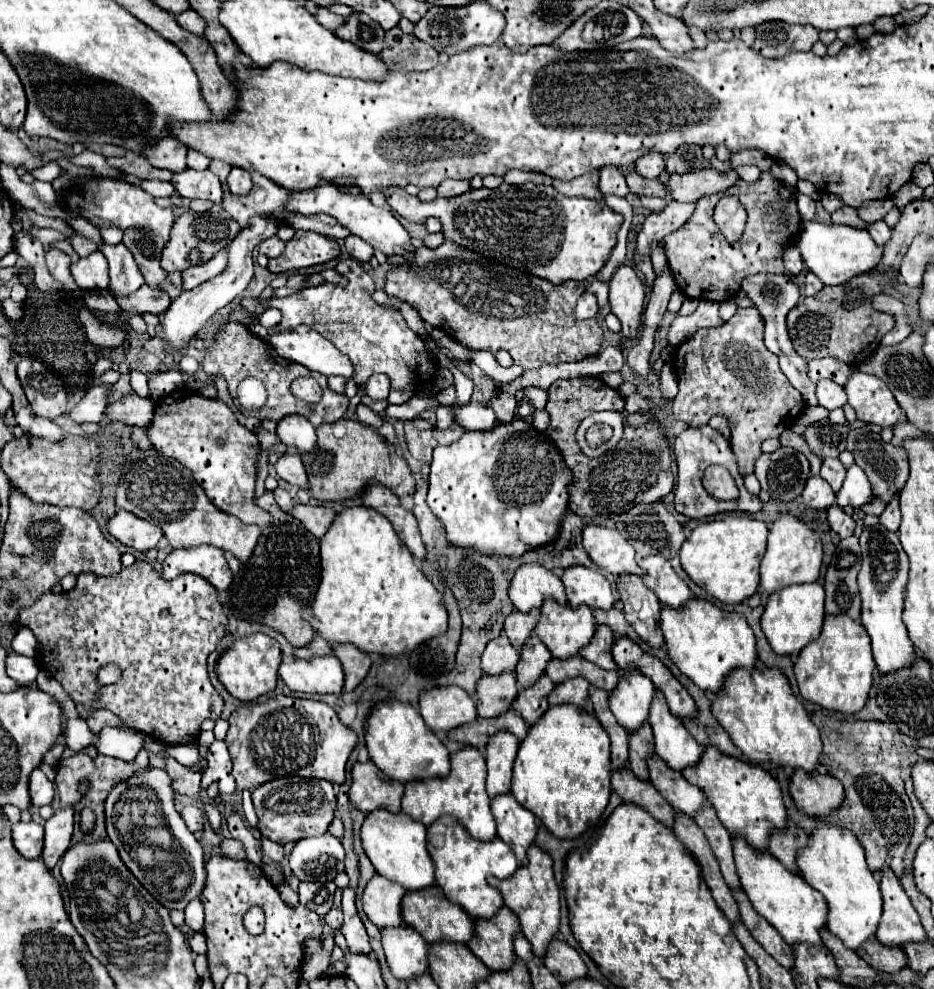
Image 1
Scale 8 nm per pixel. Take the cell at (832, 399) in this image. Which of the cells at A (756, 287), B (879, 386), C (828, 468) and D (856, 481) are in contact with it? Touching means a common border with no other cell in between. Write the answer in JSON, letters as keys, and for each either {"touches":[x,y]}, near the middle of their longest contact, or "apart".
{"A":{"touches":[815,393]},"B":{"touches":[845,392]},"C":"apart","D":"apart"}

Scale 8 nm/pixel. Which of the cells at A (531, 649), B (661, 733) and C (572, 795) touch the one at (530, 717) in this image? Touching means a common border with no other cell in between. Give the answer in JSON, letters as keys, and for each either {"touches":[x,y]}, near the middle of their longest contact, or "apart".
{"A":{"touches":[533,683]},"B":"apart","C":{"touches":[540,716]}}

